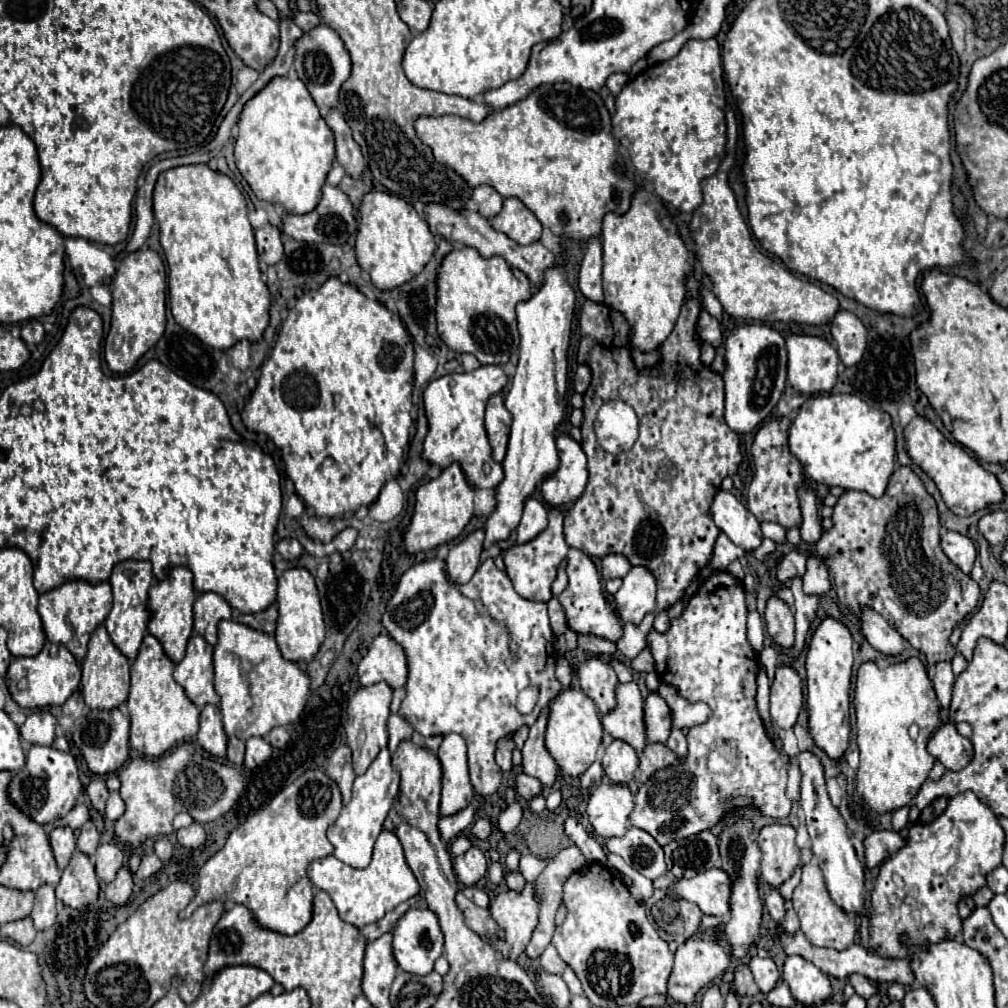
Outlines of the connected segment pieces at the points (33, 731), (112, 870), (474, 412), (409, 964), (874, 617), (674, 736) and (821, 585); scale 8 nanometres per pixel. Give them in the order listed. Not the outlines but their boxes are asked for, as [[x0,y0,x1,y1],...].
[[20,710,56,746],[94,842,124,884],[422,366,508,488],[394,908,444,974],[858,608,902,656],[666,728,686,756],[802,554,830,594]]

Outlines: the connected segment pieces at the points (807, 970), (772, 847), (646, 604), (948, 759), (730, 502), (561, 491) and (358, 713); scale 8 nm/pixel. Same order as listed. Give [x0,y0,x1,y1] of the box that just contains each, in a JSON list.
[[782,956,830,1006],[758,824,800,886],[614,566,656,624],[928,722,972,772],[710,490,762,550],[542,436,588,508],[346,682,392,774]]

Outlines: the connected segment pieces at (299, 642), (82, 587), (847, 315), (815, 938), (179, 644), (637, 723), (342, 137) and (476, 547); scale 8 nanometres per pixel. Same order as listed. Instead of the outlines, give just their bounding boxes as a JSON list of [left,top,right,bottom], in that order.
[[276,566,324,662],[38,580,112,662],[830,310,866,366],[794,862,856,950],[148,566,196,662],[600,682,646,752],[324,108,366,178],[446,530,484,584]]

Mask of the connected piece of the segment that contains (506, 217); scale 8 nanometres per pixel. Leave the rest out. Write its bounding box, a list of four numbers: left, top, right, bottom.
[490,198,542,244]

